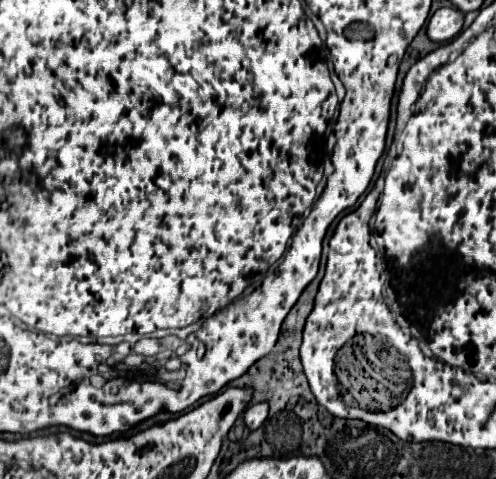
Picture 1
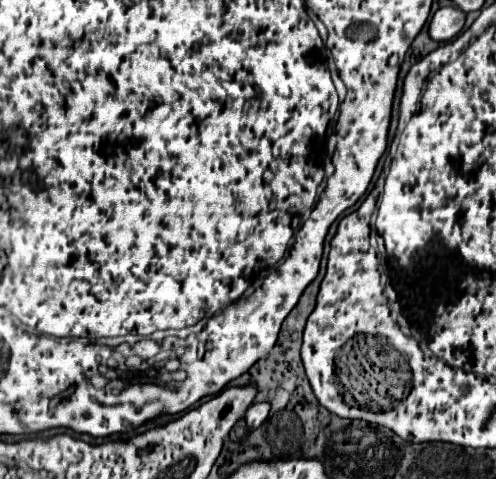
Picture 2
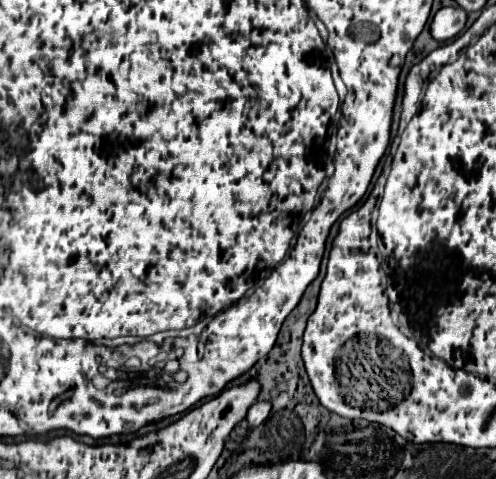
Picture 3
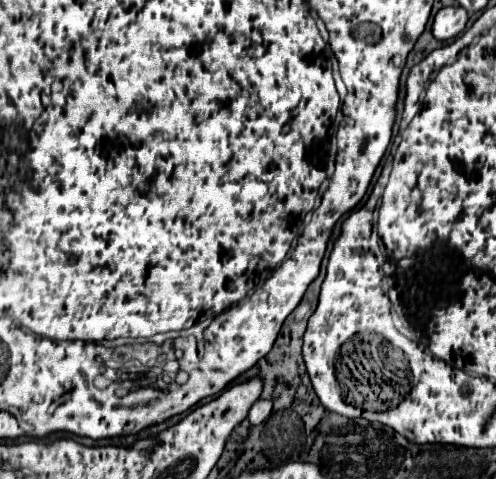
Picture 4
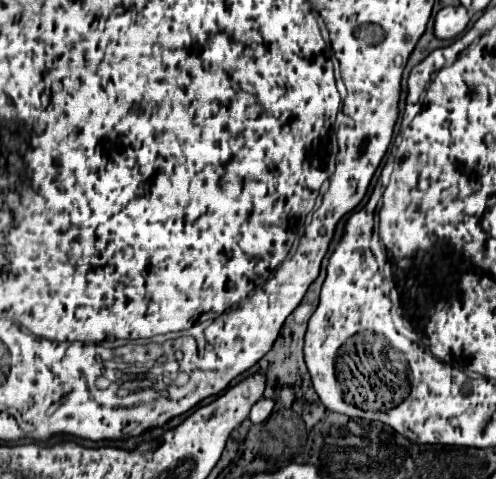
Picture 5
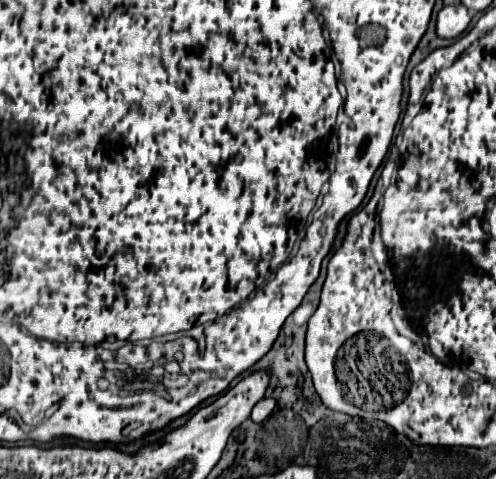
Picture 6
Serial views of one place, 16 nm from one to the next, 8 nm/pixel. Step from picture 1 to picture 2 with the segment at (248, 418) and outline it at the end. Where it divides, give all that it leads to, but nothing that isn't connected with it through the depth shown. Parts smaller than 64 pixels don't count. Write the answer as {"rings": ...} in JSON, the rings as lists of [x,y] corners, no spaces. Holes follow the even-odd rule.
{"rings":[[[258,402],[258,404],[252,404],[248,410],[246,410],[246,424],[248,428],[258,428],[266,418],[268,418],[268,410],[270,410],[270,404],[268,402]]]}

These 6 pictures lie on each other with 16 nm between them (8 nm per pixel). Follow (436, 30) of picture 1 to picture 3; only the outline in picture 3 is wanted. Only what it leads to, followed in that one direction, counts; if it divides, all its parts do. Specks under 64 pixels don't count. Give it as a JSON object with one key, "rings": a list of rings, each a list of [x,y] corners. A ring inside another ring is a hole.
{"rings":[[[448,6],[448,8],[440,8],[430,24],[430,34],[434,40],[438,42],[446,42],[456,38],[466,24],[466,12],[458,6]]]}

